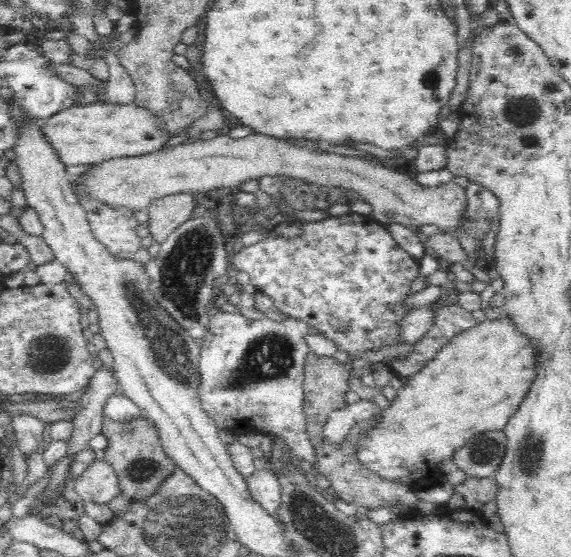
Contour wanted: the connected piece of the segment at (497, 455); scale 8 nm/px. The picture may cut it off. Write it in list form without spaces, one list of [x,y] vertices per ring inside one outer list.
[[[503,430],[480,432],[468,438],[451,458],[454,464],[471,477],[491,477],[502,464],[507,448]]]

